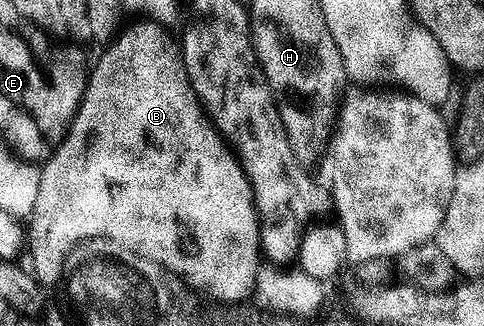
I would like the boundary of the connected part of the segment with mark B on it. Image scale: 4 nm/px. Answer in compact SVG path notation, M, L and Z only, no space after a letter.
M149 19L135 20L135 25L127 24L92 65L86 78L86 90L80 107L70 124L66 138L58 144L54 154L40 169L40 191L36 193L36 207L31 211L28 224L28 253L30 249L29 268L39 283L46 281L61 282L68 265L70 252L74 245L86 241L89 237L107 237L107 242L120 243L121 248L131 253L140 253L143 257L160 263L167 273L175 273L191 289L219 303L242 303L254 292L254 280L260 268L260 242L258 239L258 214L254 210L254 194L250 190L242 165L234 156L233 149L222 140L214 125L206 116L206 111L194 93L192 83L186 74L182 62L181 48L169 37L167 30L156 21Z

